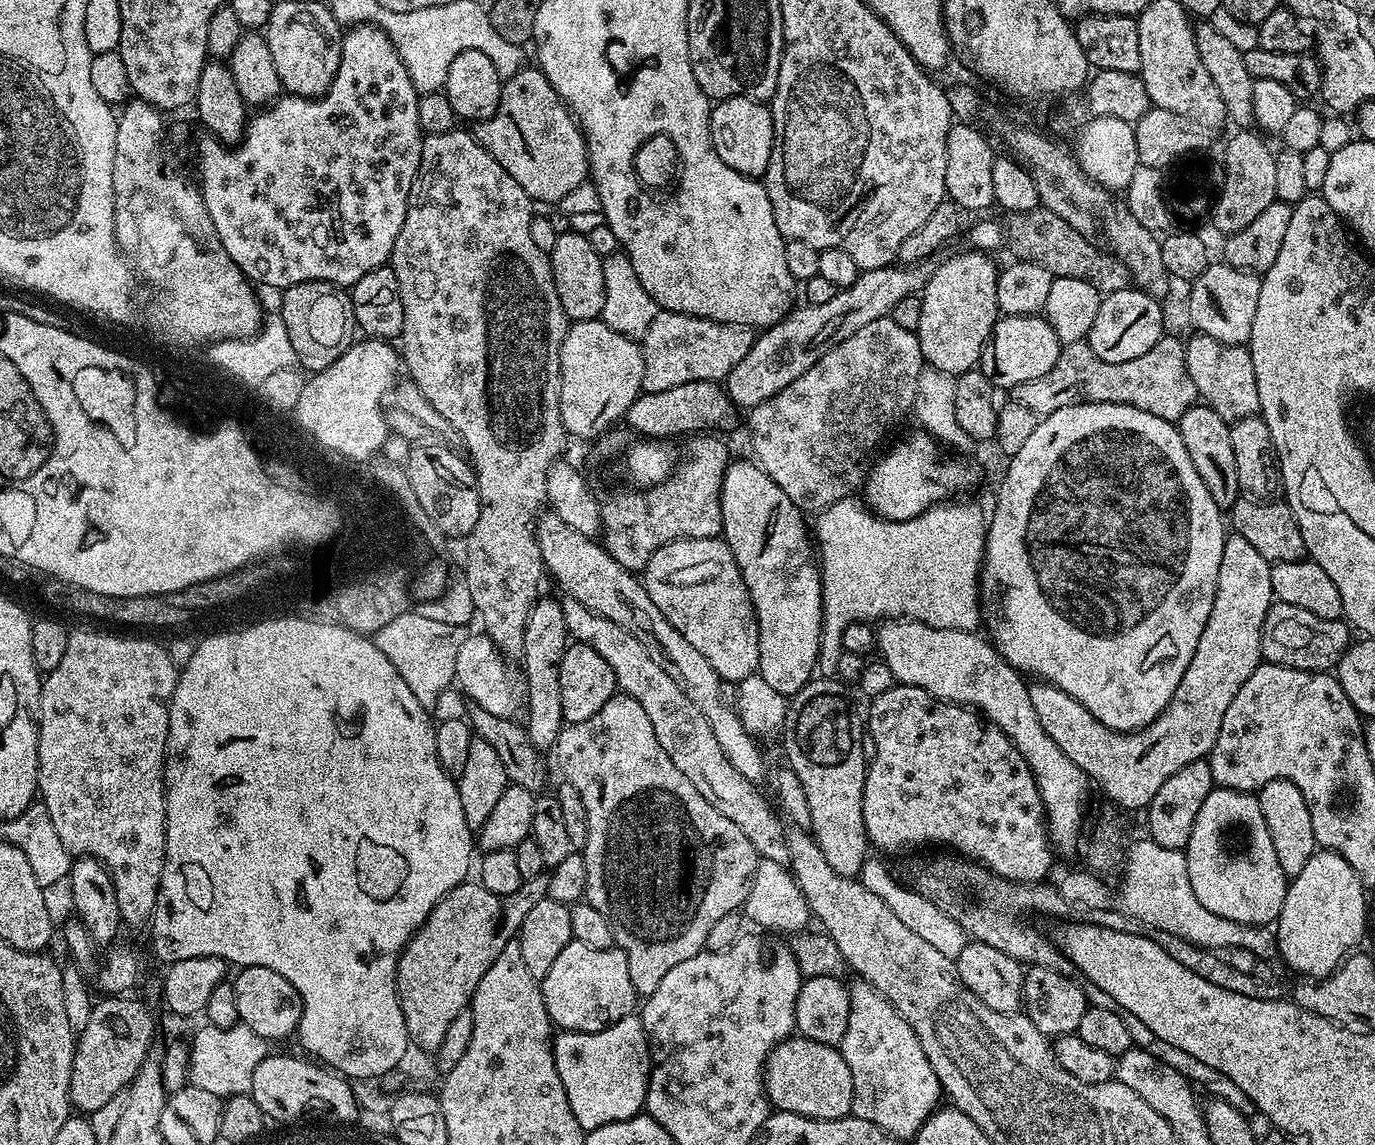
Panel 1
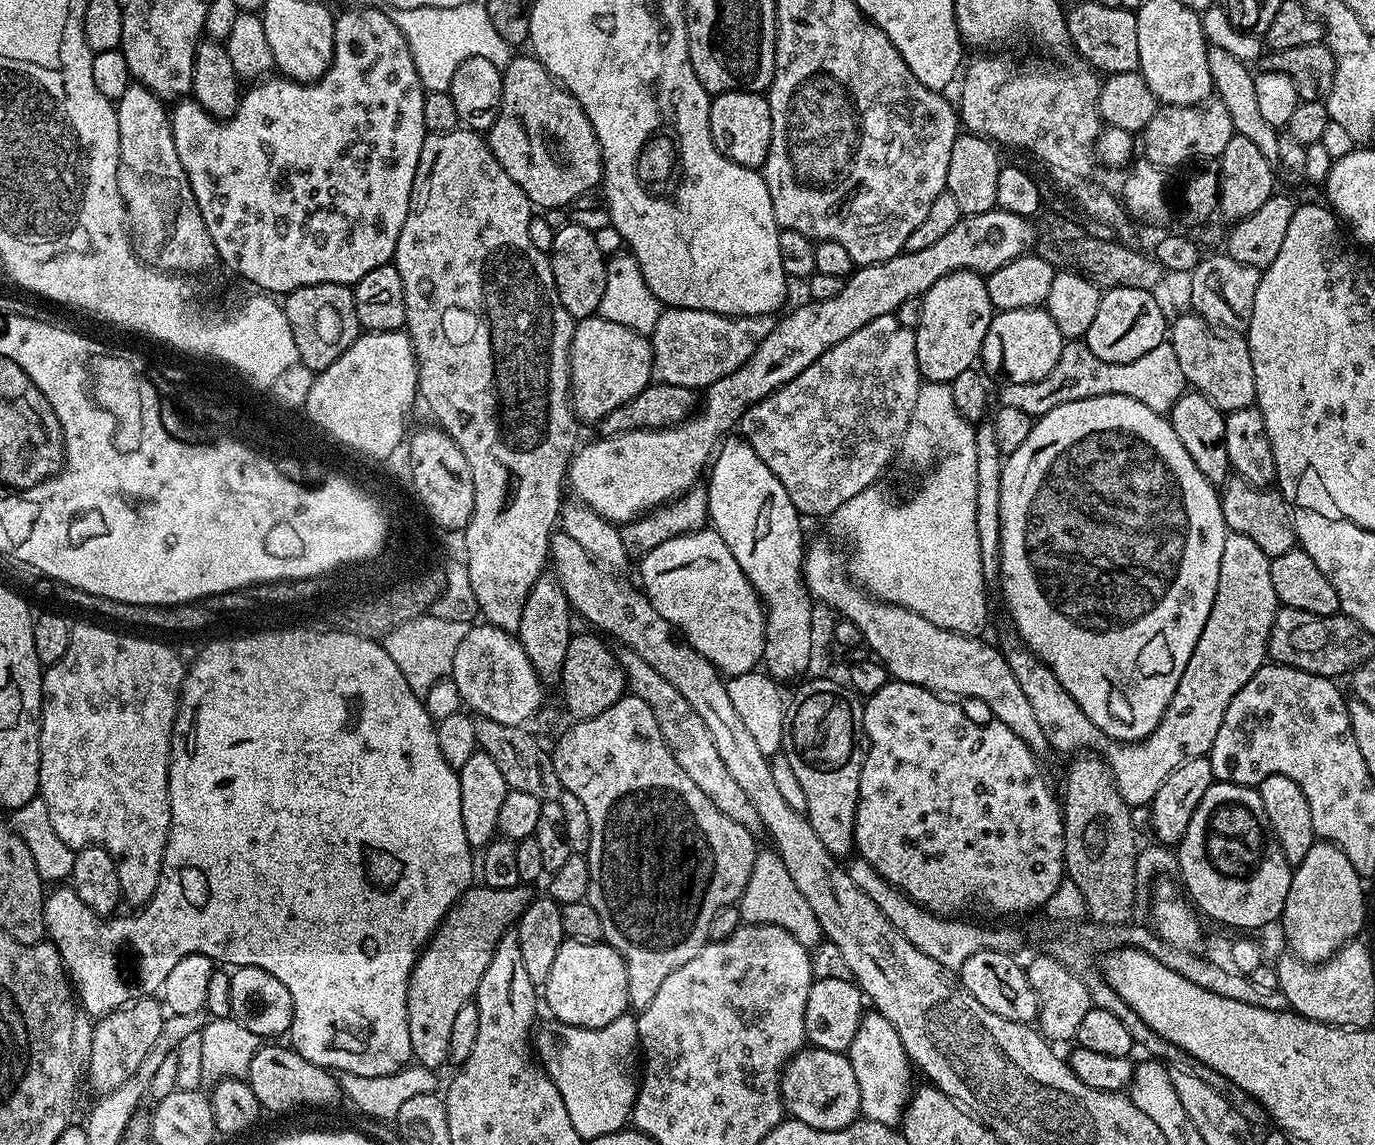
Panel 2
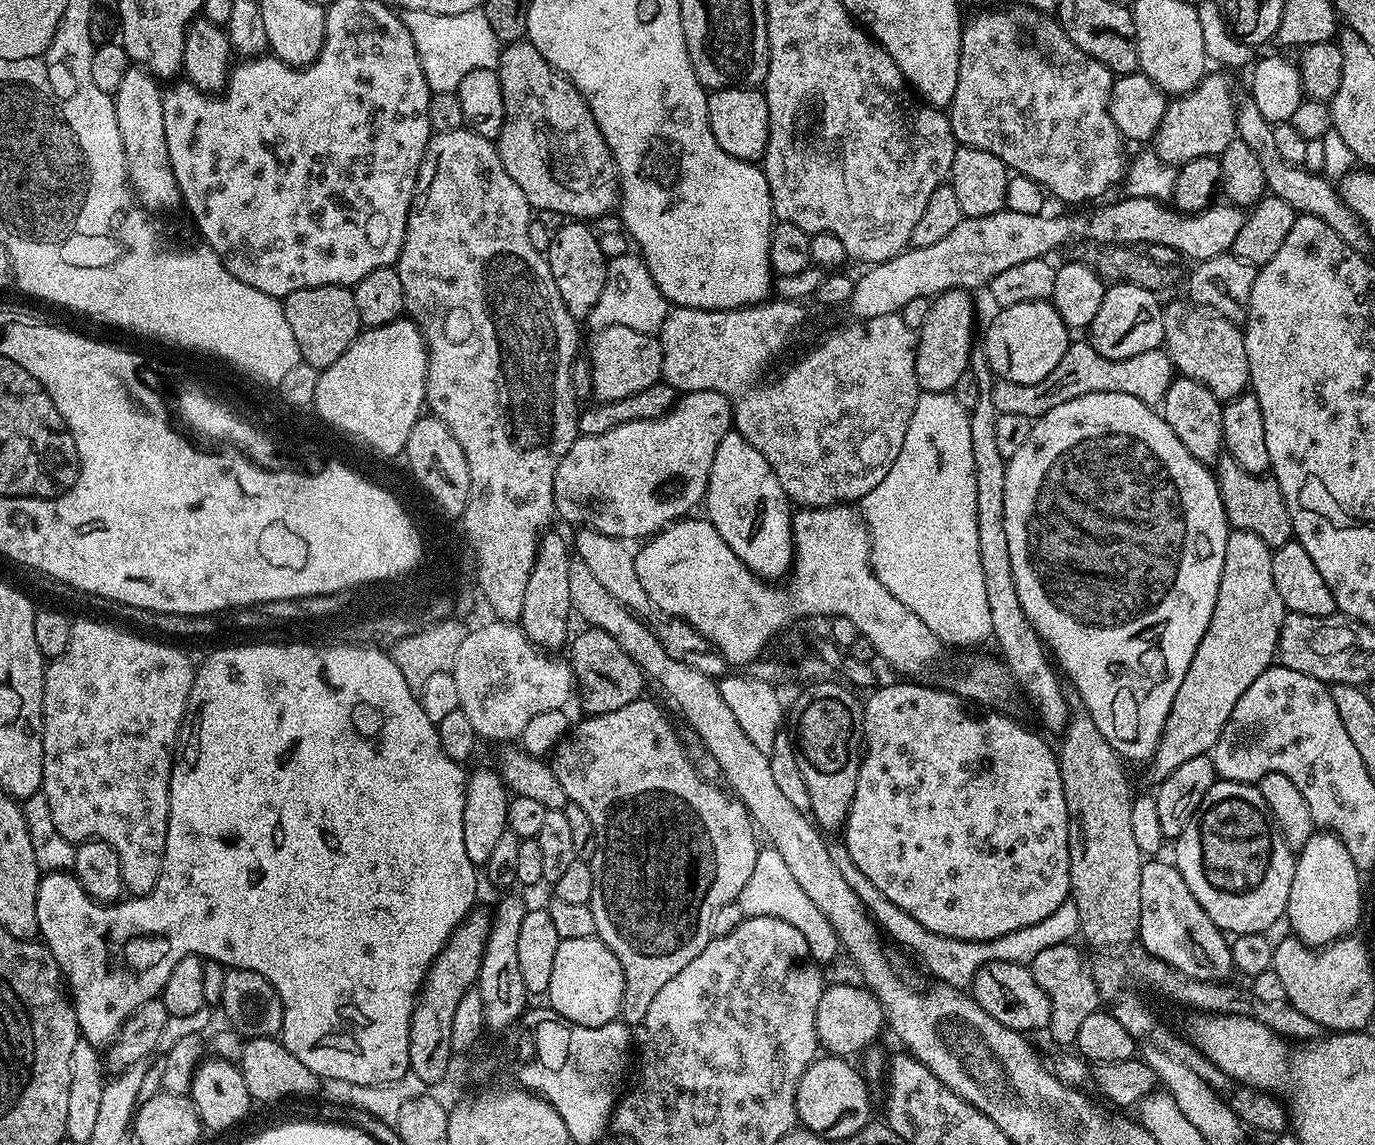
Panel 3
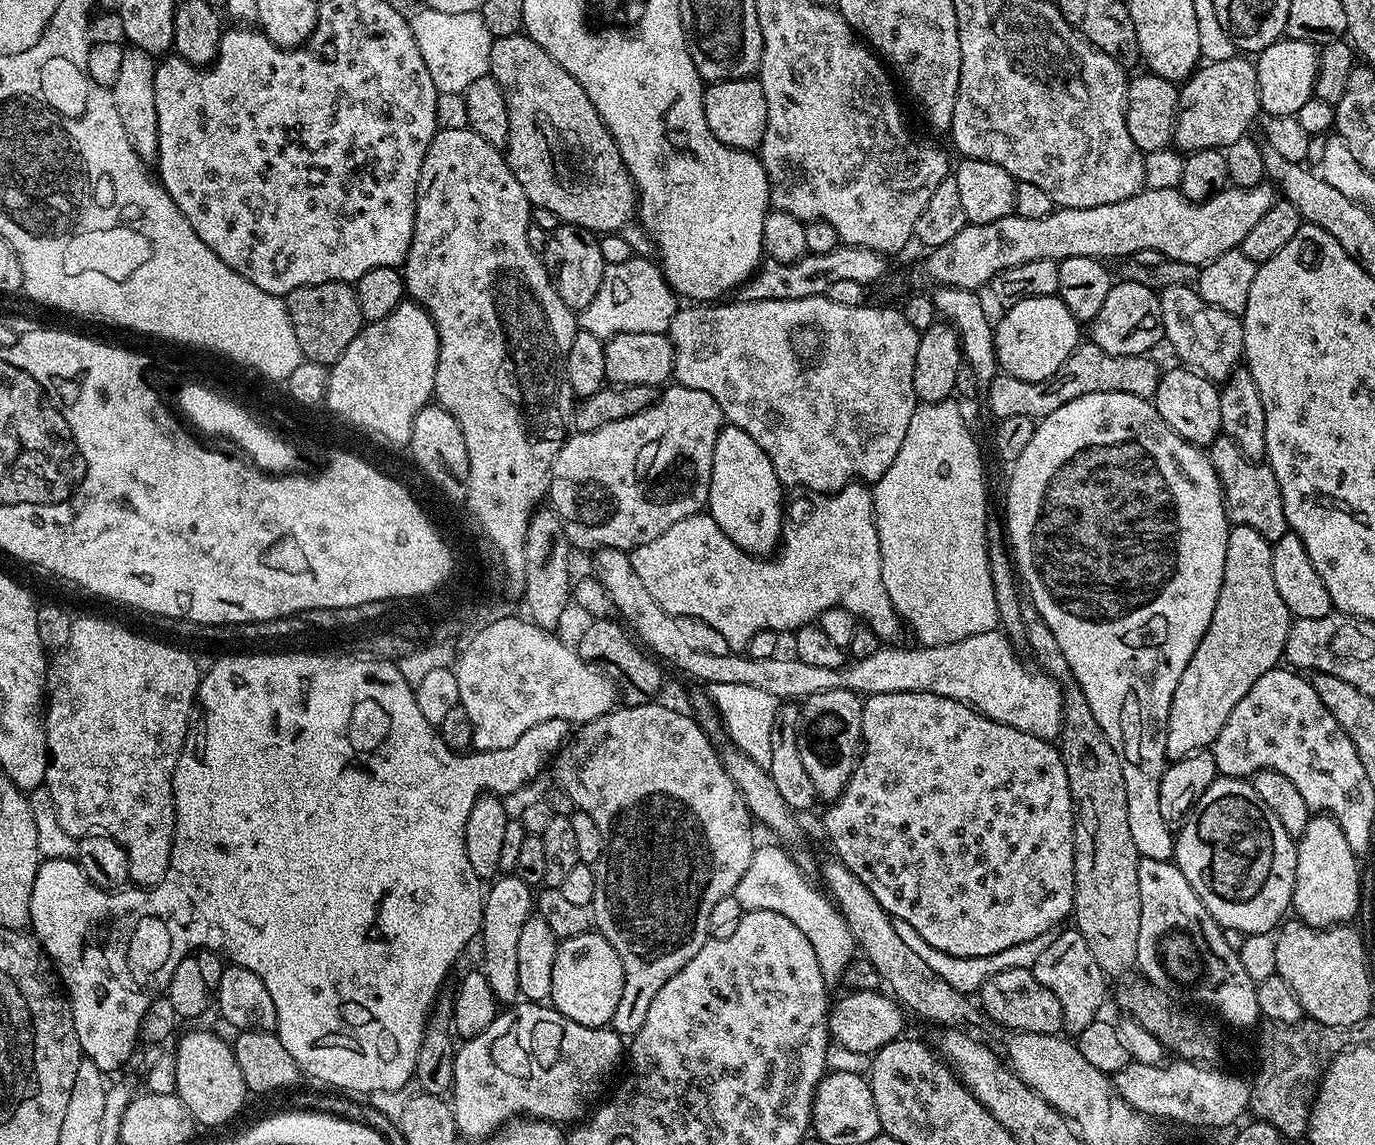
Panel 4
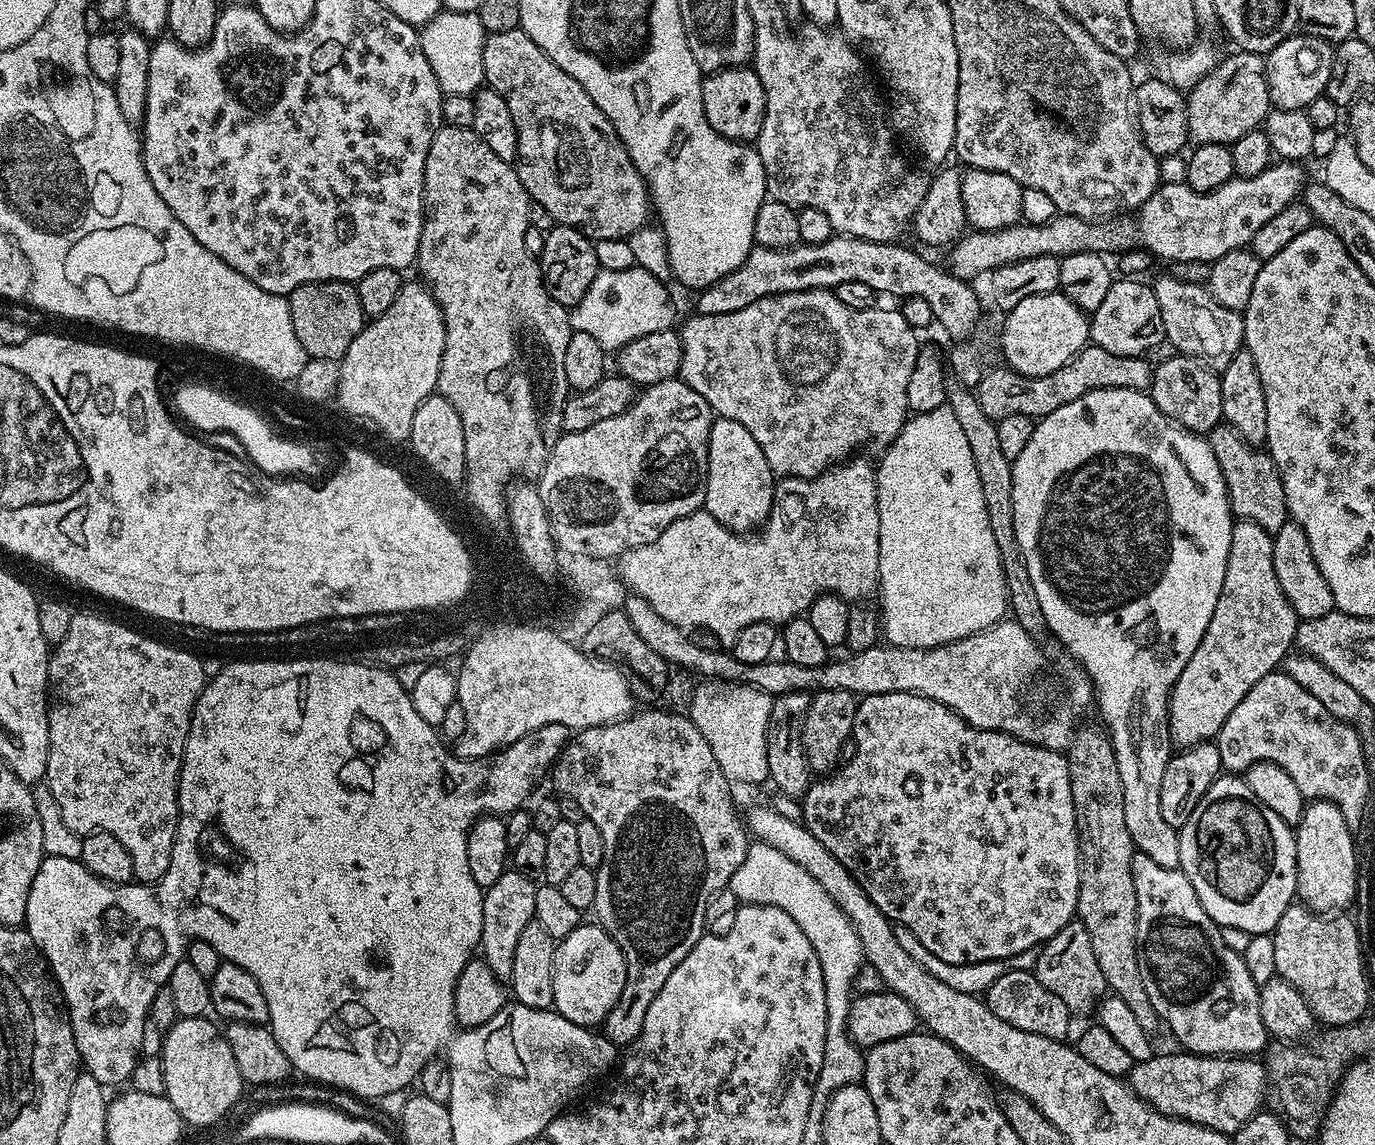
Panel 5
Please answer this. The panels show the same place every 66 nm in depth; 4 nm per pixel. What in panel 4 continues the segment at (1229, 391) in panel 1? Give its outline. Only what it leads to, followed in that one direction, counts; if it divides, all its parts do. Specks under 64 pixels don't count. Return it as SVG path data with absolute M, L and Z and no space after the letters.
M1170 286L1158 292L1162 306L1162 326L1164 327L1164 340L1166 344L1176 351L1176 356L1181 365L1193 368L1213 382L1227 380L1229 374L1241 363L1244 355L1244 326L1240 316L1230 314L1226 310L1218 310L1218 306L1210 306L1196 293L1195 287Z

